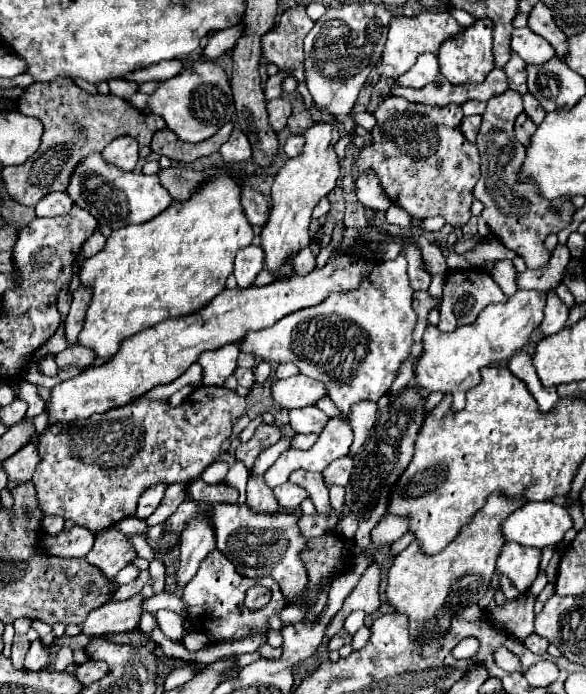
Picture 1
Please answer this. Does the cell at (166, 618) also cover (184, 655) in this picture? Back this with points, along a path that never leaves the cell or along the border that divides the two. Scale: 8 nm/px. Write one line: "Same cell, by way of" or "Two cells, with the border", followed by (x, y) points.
Two cells, with the border (159, 628), (169, 639), (173, 640), (174, 642), (181, 642)

